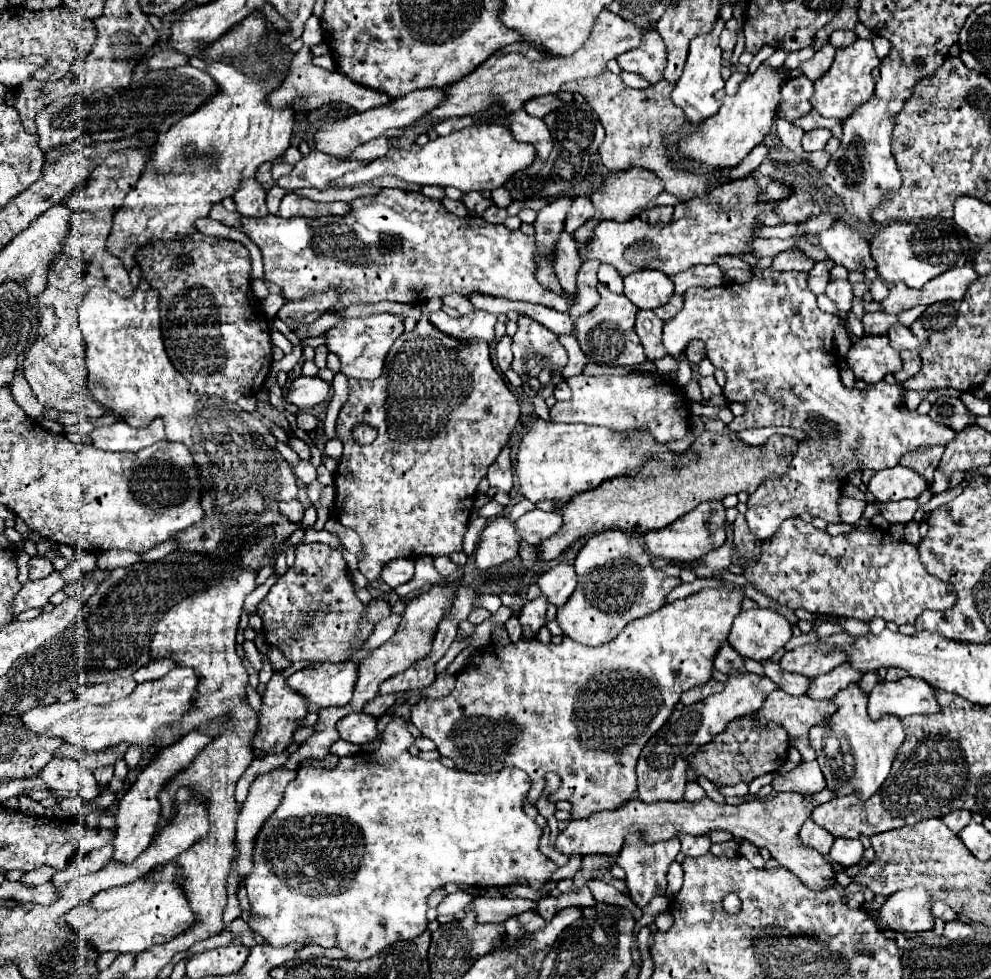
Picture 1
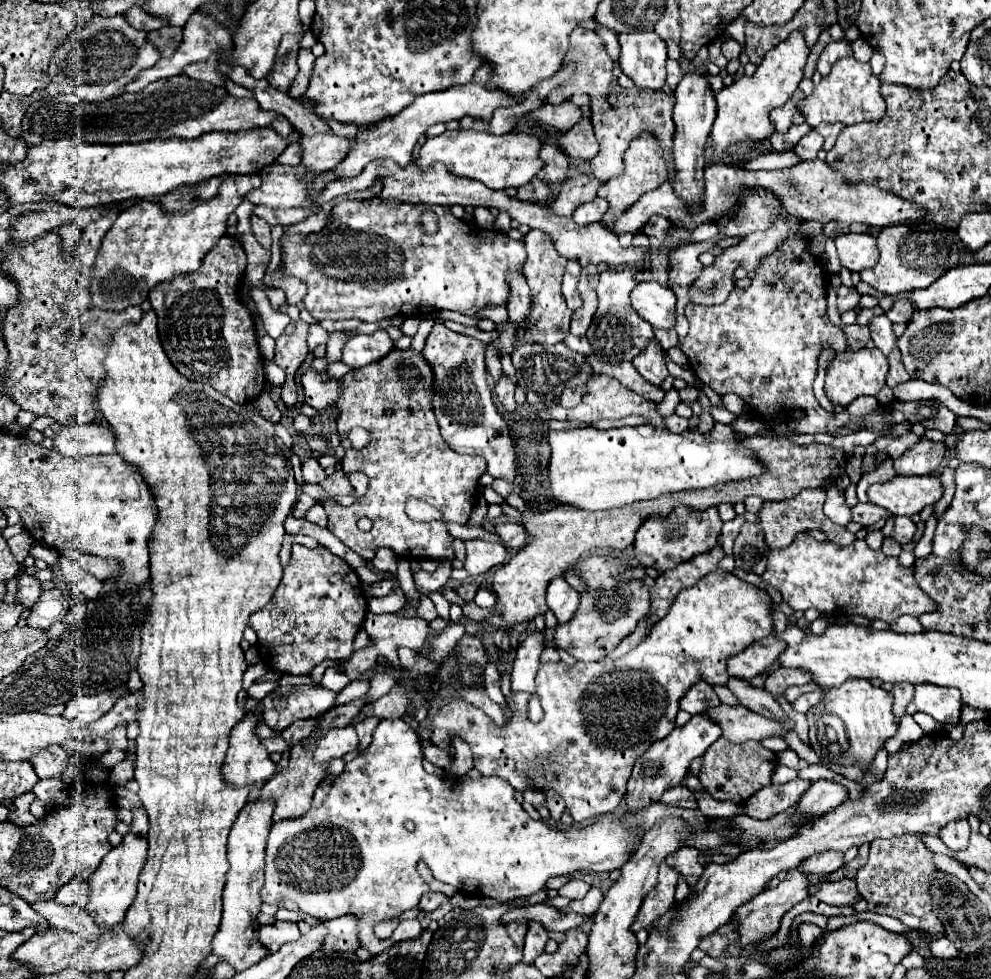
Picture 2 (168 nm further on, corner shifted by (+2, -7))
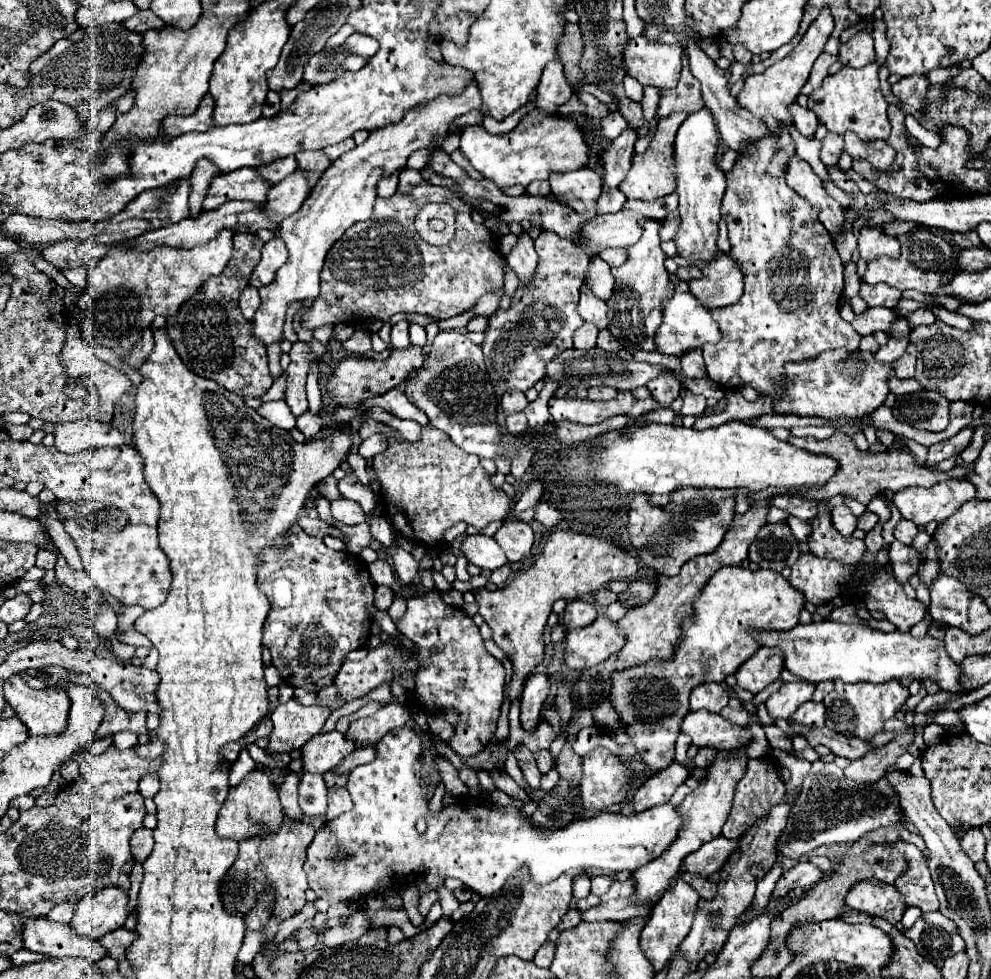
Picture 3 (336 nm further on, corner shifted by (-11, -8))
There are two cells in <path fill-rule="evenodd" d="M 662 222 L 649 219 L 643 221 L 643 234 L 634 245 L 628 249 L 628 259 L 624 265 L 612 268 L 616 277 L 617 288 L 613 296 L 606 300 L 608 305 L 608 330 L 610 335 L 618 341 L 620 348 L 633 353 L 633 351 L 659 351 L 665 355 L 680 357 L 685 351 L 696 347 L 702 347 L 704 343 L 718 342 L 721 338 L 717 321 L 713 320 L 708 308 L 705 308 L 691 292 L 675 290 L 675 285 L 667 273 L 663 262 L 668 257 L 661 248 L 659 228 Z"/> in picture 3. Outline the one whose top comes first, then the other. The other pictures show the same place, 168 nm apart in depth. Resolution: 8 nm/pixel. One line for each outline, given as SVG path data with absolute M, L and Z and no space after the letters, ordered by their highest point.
M649 219L643 221L643 234L628 249L628 259L624 265L612 268L617 288L613 296L606 300L608 305L608 330L618 341L620 348L633 351L656 351L656 332L662 323L662 301L673 295L675 285L667 273L663 262L668 257L661 248L659 228L662 222Z
M674 291L662 301L662 323L656 332L657 352L680 357L685 351L702 347L704 343L718 342L721 338L717 321L691 292Z

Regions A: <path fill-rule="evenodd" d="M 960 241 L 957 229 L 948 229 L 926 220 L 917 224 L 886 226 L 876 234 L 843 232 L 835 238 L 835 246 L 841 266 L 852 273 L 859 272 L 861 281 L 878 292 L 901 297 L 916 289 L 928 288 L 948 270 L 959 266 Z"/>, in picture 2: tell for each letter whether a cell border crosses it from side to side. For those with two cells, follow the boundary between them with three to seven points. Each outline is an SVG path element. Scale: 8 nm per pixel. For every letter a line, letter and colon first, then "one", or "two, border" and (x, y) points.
A: two, border (876, 234), (878, 258), (871, 267), (862, 269), (859, 272)

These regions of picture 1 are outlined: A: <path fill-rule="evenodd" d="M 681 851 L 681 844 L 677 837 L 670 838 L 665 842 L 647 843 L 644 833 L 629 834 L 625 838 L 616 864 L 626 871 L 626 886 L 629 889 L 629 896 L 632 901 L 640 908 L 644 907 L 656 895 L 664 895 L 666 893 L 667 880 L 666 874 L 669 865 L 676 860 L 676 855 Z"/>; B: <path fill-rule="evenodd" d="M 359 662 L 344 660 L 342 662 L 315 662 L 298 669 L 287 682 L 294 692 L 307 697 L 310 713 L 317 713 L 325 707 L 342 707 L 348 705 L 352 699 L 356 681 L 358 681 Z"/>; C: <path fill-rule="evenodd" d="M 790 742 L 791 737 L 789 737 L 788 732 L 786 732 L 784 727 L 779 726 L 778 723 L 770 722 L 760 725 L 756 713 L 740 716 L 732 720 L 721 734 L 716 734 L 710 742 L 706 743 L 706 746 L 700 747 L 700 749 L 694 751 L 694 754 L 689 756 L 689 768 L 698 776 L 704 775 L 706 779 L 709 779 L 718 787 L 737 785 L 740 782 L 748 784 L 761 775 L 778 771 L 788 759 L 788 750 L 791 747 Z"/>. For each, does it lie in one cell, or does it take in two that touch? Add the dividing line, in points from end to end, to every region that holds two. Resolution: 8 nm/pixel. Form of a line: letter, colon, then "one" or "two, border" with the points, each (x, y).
A: one
B: one
C: one

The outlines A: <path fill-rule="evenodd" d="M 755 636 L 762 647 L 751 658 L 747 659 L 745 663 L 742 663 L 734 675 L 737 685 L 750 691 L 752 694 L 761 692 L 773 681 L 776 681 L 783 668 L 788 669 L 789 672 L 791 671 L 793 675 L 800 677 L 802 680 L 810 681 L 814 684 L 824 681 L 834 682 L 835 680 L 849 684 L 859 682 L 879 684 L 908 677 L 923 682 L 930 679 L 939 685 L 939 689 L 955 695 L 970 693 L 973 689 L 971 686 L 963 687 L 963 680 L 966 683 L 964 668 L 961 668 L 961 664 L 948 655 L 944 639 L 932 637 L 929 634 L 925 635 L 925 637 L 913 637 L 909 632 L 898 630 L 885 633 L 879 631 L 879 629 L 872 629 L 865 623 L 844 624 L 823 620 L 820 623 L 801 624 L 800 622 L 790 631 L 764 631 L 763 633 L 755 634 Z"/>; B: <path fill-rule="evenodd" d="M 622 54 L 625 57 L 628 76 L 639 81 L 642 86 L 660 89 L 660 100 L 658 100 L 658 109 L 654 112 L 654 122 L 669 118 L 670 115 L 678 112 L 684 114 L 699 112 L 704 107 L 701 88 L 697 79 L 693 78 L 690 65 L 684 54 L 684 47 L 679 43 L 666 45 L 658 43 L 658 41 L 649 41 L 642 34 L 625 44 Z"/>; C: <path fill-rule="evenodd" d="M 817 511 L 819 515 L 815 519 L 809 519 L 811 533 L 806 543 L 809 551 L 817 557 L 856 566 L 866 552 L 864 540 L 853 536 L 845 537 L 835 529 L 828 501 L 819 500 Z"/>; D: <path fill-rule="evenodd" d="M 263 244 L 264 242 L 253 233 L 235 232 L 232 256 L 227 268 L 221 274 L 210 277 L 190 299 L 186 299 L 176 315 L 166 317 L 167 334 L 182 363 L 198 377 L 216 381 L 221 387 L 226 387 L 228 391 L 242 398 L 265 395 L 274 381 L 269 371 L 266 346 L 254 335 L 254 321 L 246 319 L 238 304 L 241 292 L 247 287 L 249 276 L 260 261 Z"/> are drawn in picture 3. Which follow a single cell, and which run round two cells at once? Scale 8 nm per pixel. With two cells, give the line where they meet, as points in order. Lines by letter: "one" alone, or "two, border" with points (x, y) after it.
A: two, border (762, 646), (777, 646), (783, 653), (784, 667)
B: two, border (684, 54), (681, 57), (681, 70), (678, 82), (672, 88), (660, 90)
C: one
D: one

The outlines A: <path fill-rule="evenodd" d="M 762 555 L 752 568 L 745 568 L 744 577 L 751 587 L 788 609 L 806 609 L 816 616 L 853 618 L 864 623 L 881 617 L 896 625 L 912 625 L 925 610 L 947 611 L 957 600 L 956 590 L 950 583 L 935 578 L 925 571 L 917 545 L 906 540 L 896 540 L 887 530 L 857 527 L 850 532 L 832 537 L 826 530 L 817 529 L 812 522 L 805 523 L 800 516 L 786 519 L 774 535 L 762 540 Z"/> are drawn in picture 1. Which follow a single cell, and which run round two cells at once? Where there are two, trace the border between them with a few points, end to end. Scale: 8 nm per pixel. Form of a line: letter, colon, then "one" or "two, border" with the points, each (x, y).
A: one

